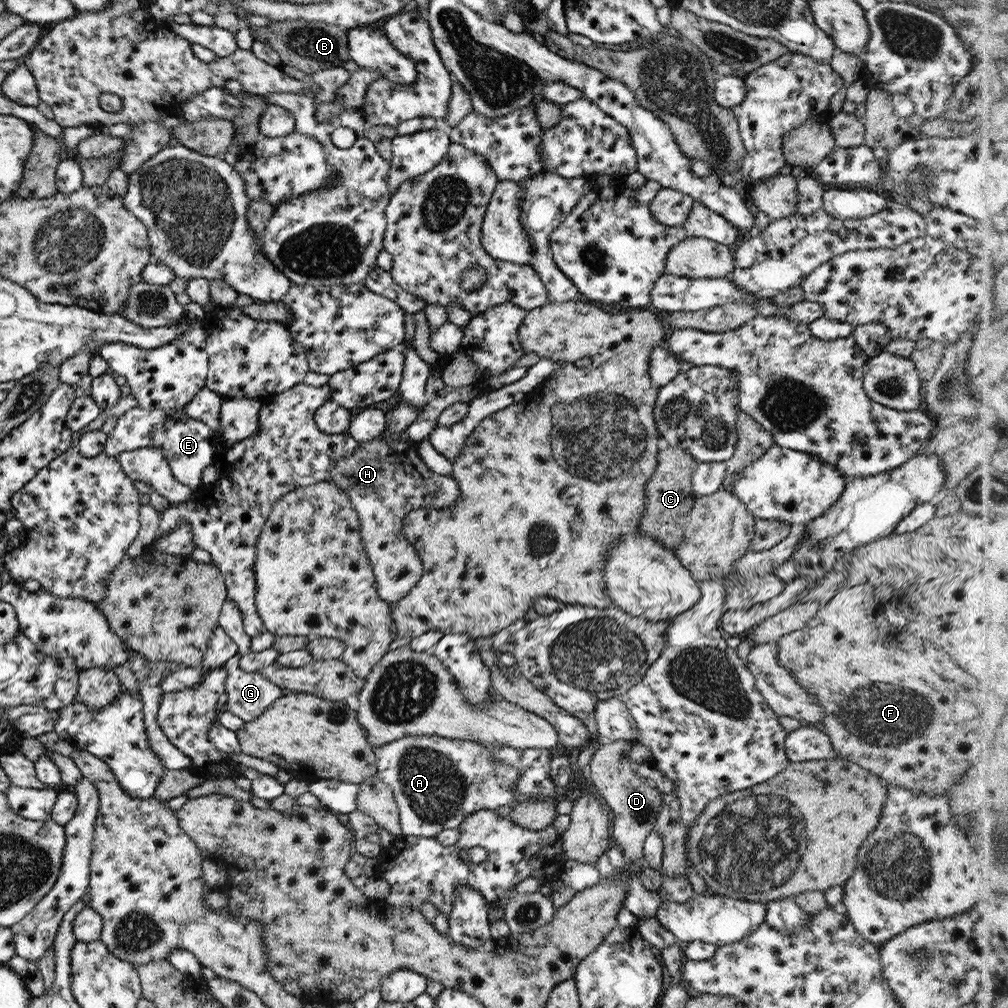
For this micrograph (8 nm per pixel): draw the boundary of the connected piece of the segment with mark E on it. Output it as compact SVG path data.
M135 406L117 417L114 428L106 434L102 452L116 457L120 452L135 448L160 448L173 478L191 491L202 491L204 487L200 476L204 468L213 464L214 455L218 453L215 442L211 428L185 416L182 409L144 409Z

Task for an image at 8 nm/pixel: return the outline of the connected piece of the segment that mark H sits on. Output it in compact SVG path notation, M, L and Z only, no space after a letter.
M398 405L386 420L382 434L361 443L361 448L353 454L338 458L324 480L338 486L358 514L359 534L374 574L377 596L388 603L401 600L425 572L402 531L404 516L419 507L440 509L459 500L458 483L451 473L441 476L427 470L416 453L415 441L402 438L404 428L417 414L412 406Z

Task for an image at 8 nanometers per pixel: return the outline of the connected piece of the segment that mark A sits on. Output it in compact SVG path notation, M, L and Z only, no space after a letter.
M435 735L407 736L372 749L375 770L382 785L390 788L398 810L401 834L422 838L435 838L443 830L457 829L461 821L472 812L495 810L515 800L517 770L497 764L491 753L473 741L445 739Z

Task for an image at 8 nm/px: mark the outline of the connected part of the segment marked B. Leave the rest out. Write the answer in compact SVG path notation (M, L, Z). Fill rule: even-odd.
M294 20L287 22L271 21L262 28L254 28L253 40L264 42L279 57L280 66L295 66L306 77L323 68L339 68L349 60L346 33L337 26L323 22Z

